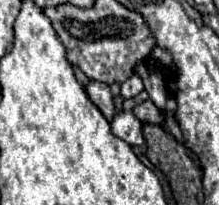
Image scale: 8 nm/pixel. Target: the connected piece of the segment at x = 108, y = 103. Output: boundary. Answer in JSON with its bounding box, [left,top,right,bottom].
[86,81,114,121]

